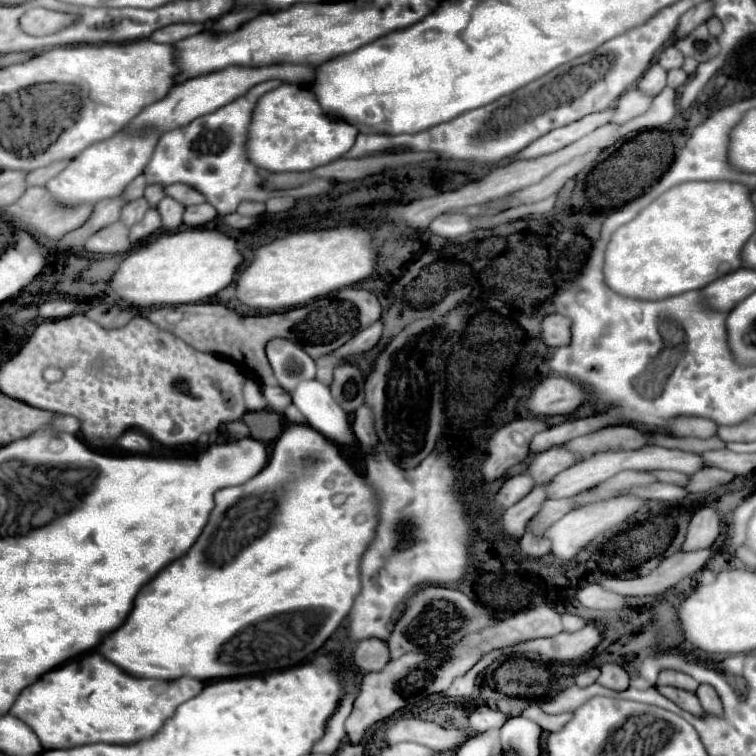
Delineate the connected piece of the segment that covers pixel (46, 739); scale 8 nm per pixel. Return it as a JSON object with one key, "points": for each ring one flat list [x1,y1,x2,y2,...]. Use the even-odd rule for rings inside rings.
{"points":[[88,654,84,658,72,660,72,664,62,664,46,674,40,676,34,684,26,686,20,696,16,698,14,706,10,708,10,714,24,720,38,736,44,750,54,748,74,748,94,742,106,742,106,744,136,744,142,740,148,740,158,734,158,730,164,726,168,718,176,712,176,708,196,696,204,684,194,678,178,678,178,680,146,680,146,678,134,678,126,672,122,672,118,666,110,664,108,660,102,660,102,656]]}

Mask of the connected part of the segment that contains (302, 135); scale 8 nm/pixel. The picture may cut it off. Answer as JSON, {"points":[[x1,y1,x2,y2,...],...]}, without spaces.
{"points":[[282,84,280,88,264,94,254,108,246,136,246,158,256,168,268,172,314,170,342,158,354,144,356,134,356,126,328,118,308,88,300,84]]}

